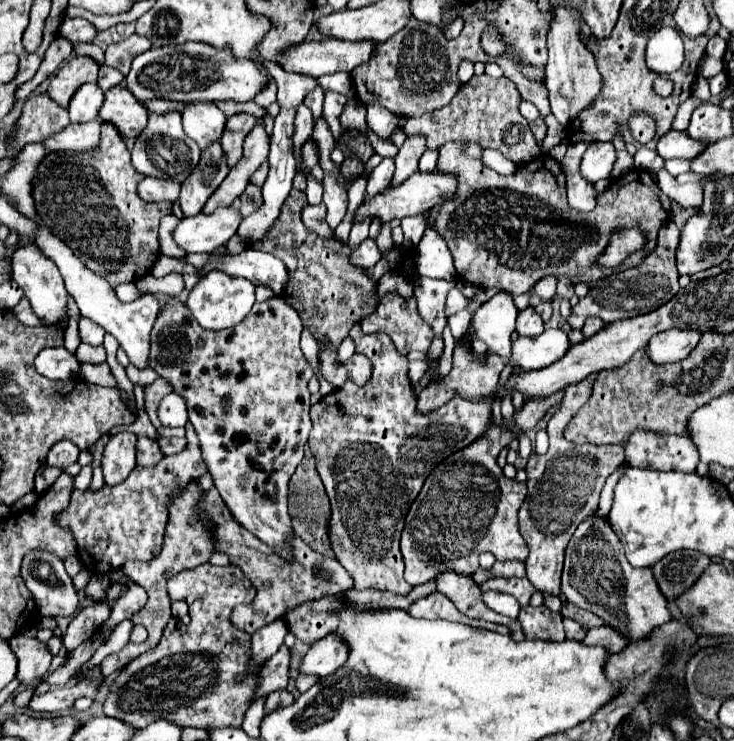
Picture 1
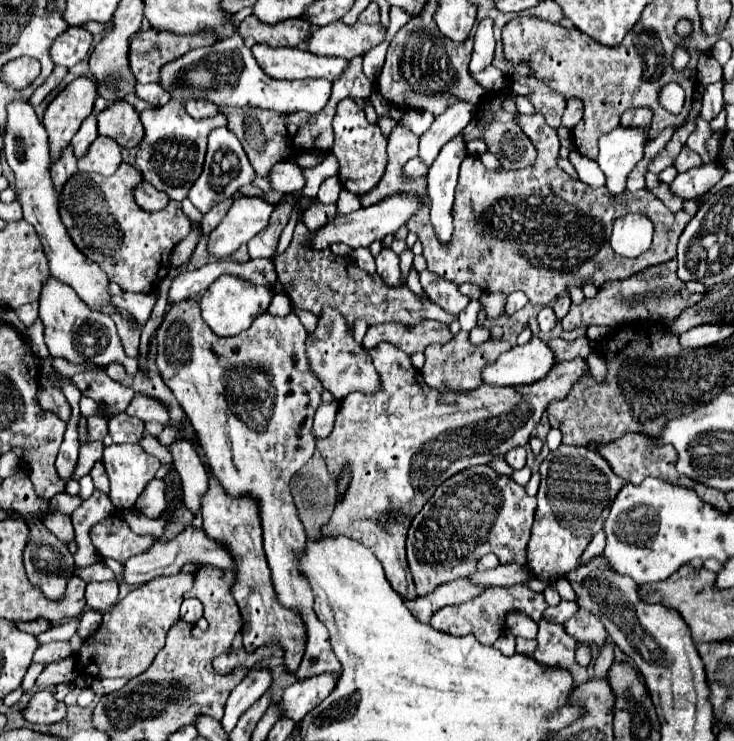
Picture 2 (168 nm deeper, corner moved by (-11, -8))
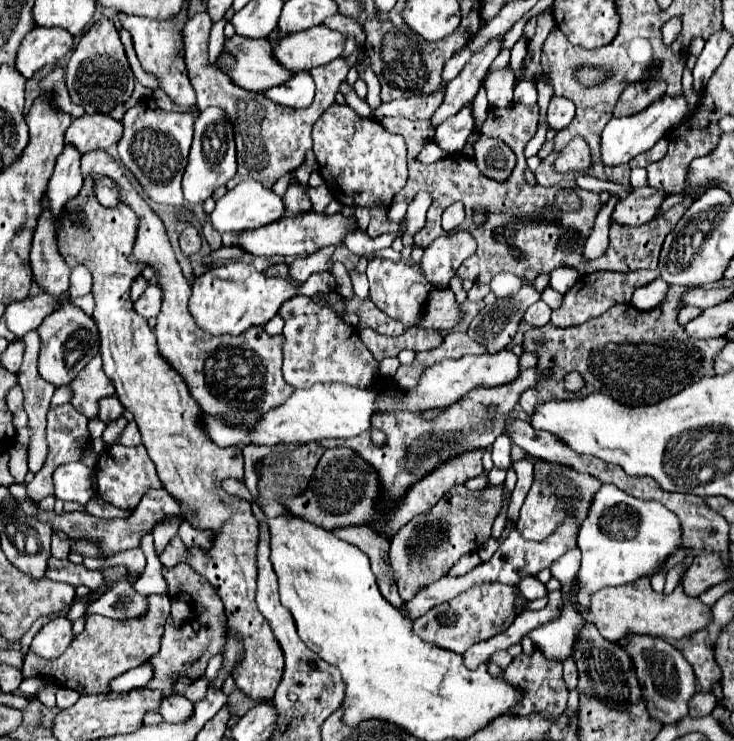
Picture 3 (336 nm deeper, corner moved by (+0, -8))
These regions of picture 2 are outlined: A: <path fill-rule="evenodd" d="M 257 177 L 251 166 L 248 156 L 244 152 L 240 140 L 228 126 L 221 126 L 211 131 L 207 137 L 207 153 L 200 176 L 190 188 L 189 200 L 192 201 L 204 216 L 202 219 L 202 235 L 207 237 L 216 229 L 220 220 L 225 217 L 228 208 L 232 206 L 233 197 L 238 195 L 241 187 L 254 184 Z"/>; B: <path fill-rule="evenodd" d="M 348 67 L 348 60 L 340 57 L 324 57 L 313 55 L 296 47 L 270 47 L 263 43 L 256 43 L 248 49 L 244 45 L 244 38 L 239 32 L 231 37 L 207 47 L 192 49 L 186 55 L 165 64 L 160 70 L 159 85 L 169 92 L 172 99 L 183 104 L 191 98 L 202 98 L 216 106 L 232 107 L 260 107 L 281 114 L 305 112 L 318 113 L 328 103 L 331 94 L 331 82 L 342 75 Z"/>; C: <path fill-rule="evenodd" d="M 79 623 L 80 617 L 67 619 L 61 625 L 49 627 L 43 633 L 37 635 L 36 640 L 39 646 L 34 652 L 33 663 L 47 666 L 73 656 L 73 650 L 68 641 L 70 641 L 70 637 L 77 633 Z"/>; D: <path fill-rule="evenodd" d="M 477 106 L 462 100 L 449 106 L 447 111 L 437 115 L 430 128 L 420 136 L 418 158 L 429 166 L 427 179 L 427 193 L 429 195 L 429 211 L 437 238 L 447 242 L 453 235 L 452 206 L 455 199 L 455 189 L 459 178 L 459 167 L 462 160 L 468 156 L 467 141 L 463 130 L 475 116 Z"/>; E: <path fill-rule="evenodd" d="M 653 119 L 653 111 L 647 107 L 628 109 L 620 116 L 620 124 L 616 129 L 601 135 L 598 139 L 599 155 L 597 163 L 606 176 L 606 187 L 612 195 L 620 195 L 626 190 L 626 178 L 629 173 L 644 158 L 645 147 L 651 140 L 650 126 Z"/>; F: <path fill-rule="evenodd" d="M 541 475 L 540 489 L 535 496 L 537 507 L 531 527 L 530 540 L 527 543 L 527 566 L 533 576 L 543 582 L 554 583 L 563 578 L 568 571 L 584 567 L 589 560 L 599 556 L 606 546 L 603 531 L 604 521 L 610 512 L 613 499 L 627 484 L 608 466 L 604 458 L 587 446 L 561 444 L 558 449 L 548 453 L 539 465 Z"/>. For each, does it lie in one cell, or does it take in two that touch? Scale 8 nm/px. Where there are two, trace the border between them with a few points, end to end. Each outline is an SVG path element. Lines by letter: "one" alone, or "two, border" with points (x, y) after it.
A: two, border (232, 198), (224, 198), (216, 202), (204, 214)
B: two, border (251, 49), (251, 53), (258, 66), (273, 78), (293, 80), (323, 77), (331, 81)
C: two, border (67, 642), (64, 640), (54, 640), (39, 644)
D: two, border (462, 132), (453, 136), (439, 150), (430, 166)
E: two, border (619, 125), (641, 126), (648, 129)
F: two, border (602, 530), (587, 544), (580, 556), (578, 566)

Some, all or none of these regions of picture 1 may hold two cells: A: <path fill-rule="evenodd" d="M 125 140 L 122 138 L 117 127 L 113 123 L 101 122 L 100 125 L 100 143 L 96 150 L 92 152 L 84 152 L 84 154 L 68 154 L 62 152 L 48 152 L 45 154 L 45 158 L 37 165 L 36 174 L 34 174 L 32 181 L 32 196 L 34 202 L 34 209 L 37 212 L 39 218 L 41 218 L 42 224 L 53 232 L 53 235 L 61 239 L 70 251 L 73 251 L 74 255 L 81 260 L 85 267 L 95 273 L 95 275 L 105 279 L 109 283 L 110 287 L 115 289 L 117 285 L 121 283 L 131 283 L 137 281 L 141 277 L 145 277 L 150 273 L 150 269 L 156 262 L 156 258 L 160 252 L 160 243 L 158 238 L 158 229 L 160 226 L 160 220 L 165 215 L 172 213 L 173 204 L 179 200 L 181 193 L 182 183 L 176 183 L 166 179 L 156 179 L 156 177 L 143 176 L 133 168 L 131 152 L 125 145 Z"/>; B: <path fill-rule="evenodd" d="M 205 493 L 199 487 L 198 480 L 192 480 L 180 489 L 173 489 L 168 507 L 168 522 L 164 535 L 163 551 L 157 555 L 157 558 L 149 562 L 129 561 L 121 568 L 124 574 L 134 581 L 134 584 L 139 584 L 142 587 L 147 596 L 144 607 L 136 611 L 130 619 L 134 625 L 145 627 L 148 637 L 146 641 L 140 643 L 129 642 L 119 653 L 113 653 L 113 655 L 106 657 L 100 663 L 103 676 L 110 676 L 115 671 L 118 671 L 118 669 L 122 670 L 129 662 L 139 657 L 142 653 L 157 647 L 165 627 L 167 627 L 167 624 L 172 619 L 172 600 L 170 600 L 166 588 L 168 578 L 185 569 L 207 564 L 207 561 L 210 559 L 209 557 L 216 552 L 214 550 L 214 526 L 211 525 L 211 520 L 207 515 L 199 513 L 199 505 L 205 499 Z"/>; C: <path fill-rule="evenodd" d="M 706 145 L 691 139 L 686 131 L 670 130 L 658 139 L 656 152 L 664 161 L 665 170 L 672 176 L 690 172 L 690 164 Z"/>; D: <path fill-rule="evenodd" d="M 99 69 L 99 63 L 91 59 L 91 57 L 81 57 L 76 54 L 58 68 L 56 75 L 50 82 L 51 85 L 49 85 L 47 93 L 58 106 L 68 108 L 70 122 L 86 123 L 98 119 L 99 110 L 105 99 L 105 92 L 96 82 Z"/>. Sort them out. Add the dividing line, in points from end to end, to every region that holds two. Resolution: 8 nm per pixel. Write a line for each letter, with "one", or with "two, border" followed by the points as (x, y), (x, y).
A: two, border (146, 178), (137, 185), (137, 193), (142, 198), (148, 201), (172, 202)
B: one
C: two, border (693, 158), (671, 157), (665, 160)
D: two, border (95, 82), (84, 82), (69, 99), (68, 107)

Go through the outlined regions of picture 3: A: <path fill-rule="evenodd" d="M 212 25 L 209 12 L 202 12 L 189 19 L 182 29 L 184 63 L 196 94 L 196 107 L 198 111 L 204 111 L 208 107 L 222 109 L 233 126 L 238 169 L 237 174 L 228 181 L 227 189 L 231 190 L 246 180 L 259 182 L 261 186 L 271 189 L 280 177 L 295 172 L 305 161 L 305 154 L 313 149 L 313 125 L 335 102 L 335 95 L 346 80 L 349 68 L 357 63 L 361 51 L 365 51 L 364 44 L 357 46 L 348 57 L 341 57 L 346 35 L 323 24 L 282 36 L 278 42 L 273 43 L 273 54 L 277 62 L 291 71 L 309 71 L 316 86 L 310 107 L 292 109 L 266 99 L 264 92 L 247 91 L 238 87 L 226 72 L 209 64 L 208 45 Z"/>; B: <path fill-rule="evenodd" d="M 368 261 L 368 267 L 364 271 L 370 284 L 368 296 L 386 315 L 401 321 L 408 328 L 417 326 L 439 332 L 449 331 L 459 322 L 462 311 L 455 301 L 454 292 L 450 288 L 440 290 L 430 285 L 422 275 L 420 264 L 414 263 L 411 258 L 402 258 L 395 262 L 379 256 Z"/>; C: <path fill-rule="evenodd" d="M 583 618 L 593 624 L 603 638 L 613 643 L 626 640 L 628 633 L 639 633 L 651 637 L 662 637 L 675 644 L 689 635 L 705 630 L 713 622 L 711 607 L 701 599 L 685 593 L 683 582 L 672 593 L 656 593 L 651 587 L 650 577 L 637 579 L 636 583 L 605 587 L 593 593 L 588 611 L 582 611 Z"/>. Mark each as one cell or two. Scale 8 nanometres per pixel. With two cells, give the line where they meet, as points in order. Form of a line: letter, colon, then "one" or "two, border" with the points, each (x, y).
A: two, border (340, 57), (324, 64), (308, 70)
B: two, border (434, 288), (427, 293), (422, 306), (423, 310), (416, 322), (417, 325)
C: one

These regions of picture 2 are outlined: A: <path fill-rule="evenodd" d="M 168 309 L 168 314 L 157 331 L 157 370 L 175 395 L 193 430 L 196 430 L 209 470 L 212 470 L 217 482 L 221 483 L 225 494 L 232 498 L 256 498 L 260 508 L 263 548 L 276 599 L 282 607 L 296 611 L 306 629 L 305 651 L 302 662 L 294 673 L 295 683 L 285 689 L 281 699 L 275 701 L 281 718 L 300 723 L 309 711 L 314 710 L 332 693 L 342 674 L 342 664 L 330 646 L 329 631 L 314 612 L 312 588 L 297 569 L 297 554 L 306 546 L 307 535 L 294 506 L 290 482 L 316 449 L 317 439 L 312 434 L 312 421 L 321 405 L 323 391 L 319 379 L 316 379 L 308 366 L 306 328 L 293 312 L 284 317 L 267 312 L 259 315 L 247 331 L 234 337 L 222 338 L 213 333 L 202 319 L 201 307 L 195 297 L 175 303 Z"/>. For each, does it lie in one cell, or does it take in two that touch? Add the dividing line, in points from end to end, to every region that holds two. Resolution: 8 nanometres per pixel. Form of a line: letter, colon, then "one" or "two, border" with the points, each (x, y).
A: two, border (337, 677), (333, 673), (324, 672), (310, 678), (295, 680)

